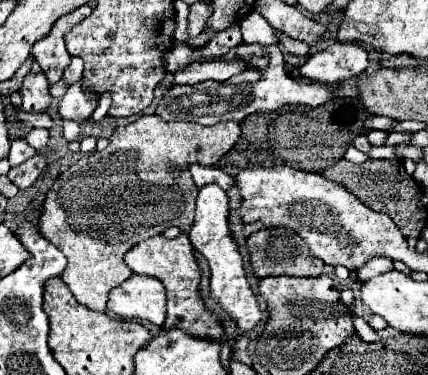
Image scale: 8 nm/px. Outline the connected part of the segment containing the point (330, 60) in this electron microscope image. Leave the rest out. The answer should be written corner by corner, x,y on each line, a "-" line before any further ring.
331,43
327,49
309,57
301,67
301,75
319,81
335,83
363,73
369,65
369,53
357,43

